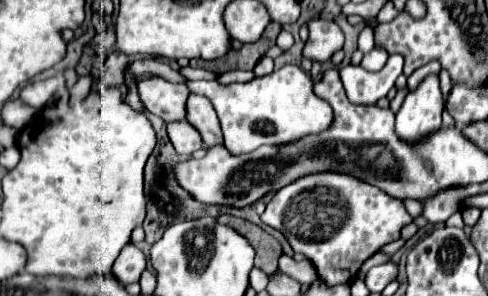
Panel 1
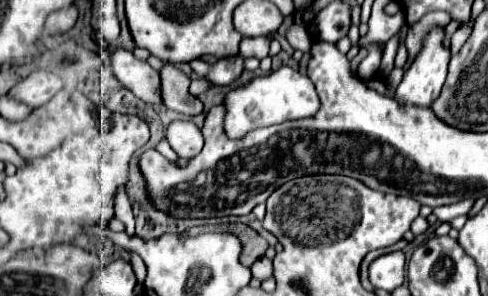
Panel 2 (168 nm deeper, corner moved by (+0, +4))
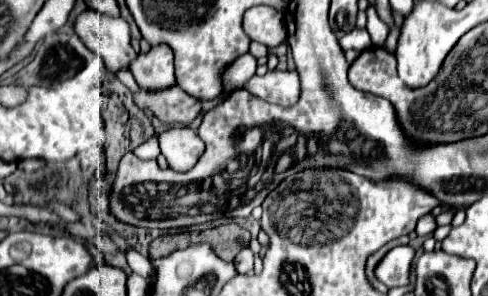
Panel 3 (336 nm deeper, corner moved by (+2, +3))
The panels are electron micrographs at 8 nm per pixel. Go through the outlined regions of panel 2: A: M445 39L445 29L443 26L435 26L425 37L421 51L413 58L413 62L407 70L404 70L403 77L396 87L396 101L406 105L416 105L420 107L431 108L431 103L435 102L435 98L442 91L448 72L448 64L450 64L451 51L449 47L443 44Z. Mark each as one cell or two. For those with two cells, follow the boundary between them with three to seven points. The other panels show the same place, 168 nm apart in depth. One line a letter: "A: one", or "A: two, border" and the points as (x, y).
A: one

